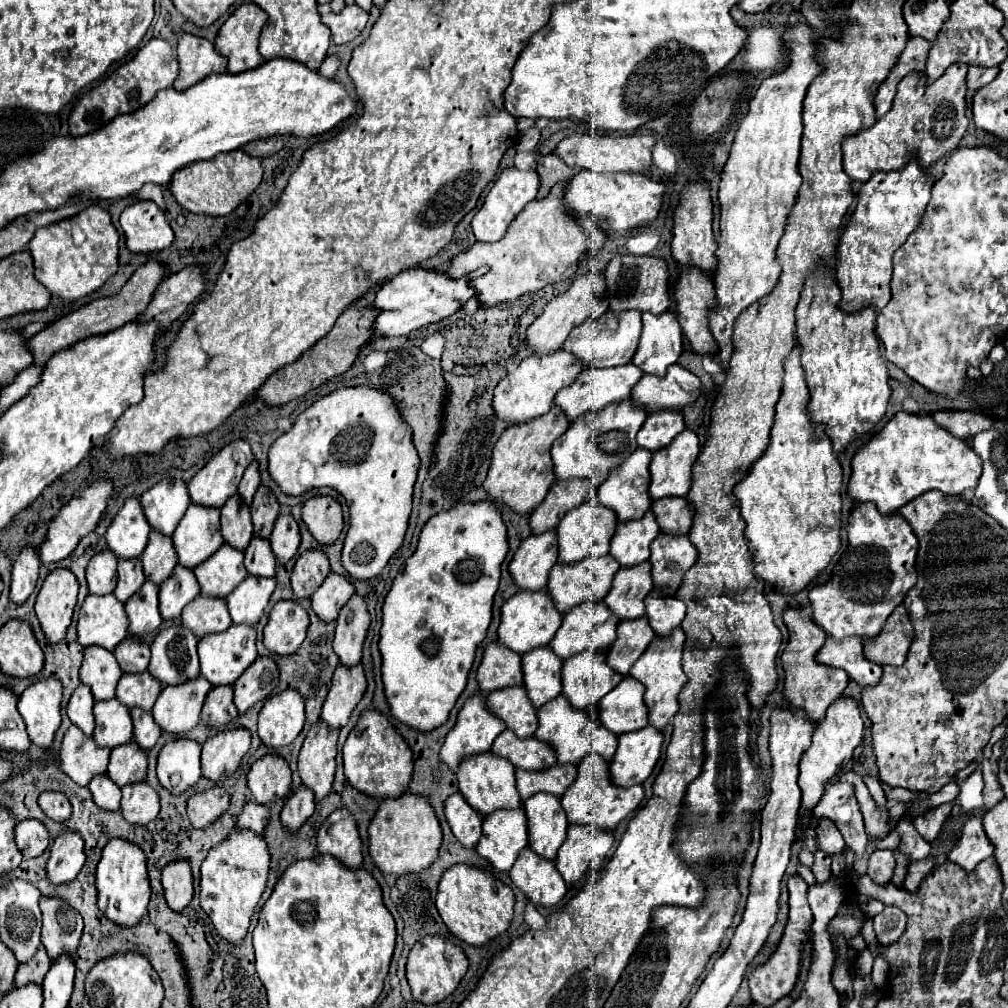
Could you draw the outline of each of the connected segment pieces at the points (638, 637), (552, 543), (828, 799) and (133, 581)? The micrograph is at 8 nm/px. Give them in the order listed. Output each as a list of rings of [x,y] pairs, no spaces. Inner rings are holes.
[[[647,616],[637,620],[621,620],[617,626],[617,640],[609,648],[607,662],[619,674],[627,674],[633,662],[645,652],[655,632],[649,626]]]
[[[547,530],[543,534],[531,534],[515,552],[509,572],[519,588],[543,590],[547,586],[549,572],[557,562],[557,532]]]
[[[829,782],[829,786],[825,788],[825,798],[821,798],[813,814],[817,818],[829,818],[835,822],[845,838],[847,848],[855,852],[855,870],[859,874],[865,874],[867,856],[863,852],[867,834],[863,826],[863,814],[855,800],[855,788],[849,782]]]
[[[121,558],[119,560],[119,582],[115,588],[115,598],[125,602],[129,600],[145,582],[145,572],[141,566],[141,558]]]

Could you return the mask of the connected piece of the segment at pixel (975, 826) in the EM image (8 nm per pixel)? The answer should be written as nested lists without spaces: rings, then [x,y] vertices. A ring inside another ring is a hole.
[[[971,815],[963,824],[947,858],[965,870],[973,870],[981,860],[993,856],[993,844],[983,832],[982,818]]]

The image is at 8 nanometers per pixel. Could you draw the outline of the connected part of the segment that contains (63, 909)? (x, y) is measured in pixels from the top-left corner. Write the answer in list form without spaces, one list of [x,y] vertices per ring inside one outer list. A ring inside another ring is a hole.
[[[43,896],[39,904],[43,912],[41,942],[45,944],[49,958],[57,958],[61,950],[69,950],[69,954],[75,954],[83,930],[81,914],[63,898]]]

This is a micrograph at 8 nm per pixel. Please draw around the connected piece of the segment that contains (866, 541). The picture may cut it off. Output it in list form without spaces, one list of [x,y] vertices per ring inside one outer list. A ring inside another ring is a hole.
[[[863,502],[853,508],[847,524],[847,538],[847,560],[839,560],[837,572],[829,582],[809,592],[813,622],[835,640],[847,636],[875,638],[891,610],[905,600],[905,594],[917,582],[915,558],[919,544],[901,514],[881,514],[873,502]]]

